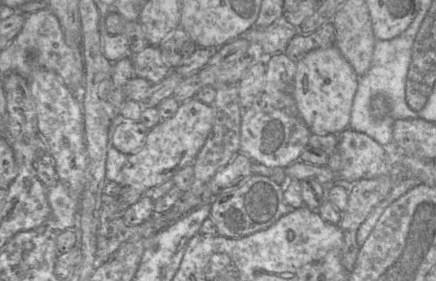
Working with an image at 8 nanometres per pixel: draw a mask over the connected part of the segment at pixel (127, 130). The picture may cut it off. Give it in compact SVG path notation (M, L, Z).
M113 117L110 142L118 151L130 155L138 151L145 143L150 129L141 122L122 117Z

